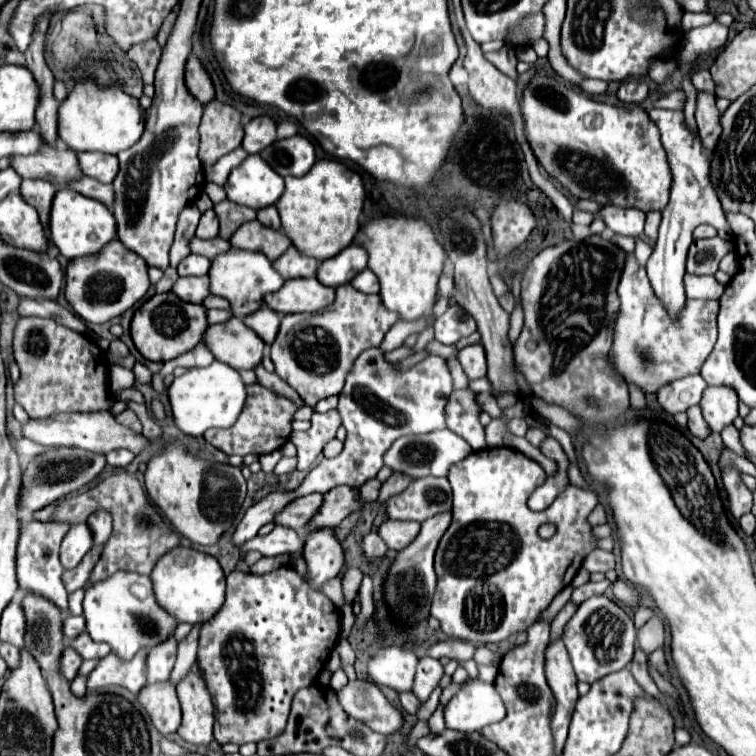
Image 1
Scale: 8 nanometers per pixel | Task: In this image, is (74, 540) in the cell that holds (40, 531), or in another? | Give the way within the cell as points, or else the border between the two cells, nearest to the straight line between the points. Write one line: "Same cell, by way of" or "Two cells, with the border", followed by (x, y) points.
Two cells, with the border (65, 570), (65, 568), (62, 566), (62, 563), (59, 561), (59, 549), (62, 540), (64, 539), (64, 536), (68, 533), (69, 527)

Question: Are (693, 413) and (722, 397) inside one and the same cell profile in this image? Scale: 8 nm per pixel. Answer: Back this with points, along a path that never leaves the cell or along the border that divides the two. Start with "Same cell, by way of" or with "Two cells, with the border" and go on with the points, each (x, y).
Two cells, with the border (699, 405), (699, 407), (702, 409), (704, 420), (706, 420), (708, 426), (710, 427), (711, 433)

